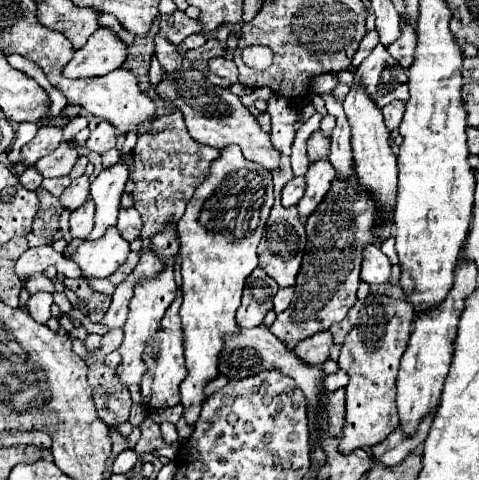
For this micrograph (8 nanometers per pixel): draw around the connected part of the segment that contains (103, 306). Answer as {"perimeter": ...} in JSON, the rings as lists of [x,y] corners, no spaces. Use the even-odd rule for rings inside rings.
{"perimeter":[[[66,278],[64,280],[64,286],[70,288],[88,308],[88,318],[92,320],[93,323],[100,323],[102,316],[106,314],[108,310],[112,297],[106,294],[97,294],[84,278],[76,278],[76,280],[70,280]]]}

